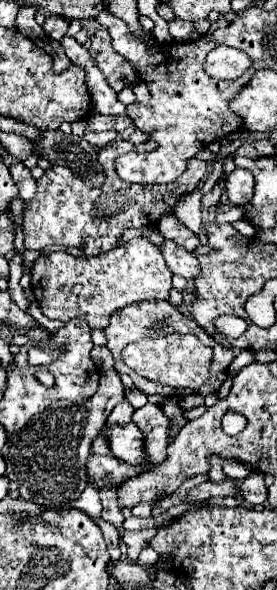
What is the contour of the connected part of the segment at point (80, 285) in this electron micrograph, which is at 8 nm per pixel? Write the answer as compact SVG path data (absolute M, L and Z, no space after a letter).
M139 236L95 258L75 258L67 252L53 252L49 256L41 254L31 266L31 288L39 308L47 318L55 318L61 322L83 318L91 328L105 328L109 324L109 316L127 304L133 304L139 300L167 300L171 290L171 272L163 260L159 246L155 246L145 236Z

